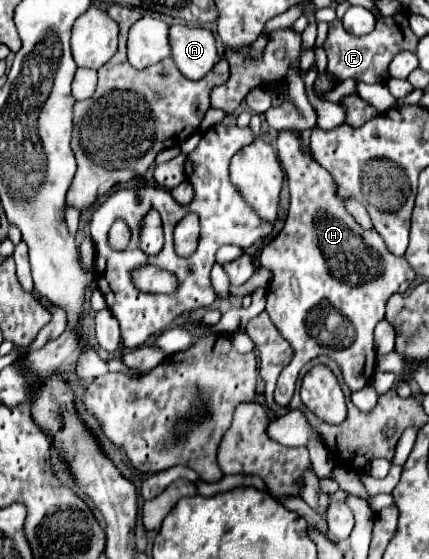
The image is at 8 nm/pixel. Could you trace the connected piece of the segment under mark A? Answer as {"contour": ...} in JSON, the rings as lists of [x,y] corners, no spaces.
{"contour":[[[172,25],[172,59],[188,79],[202,79],[218,61],[216,37],[210,29]]]}

